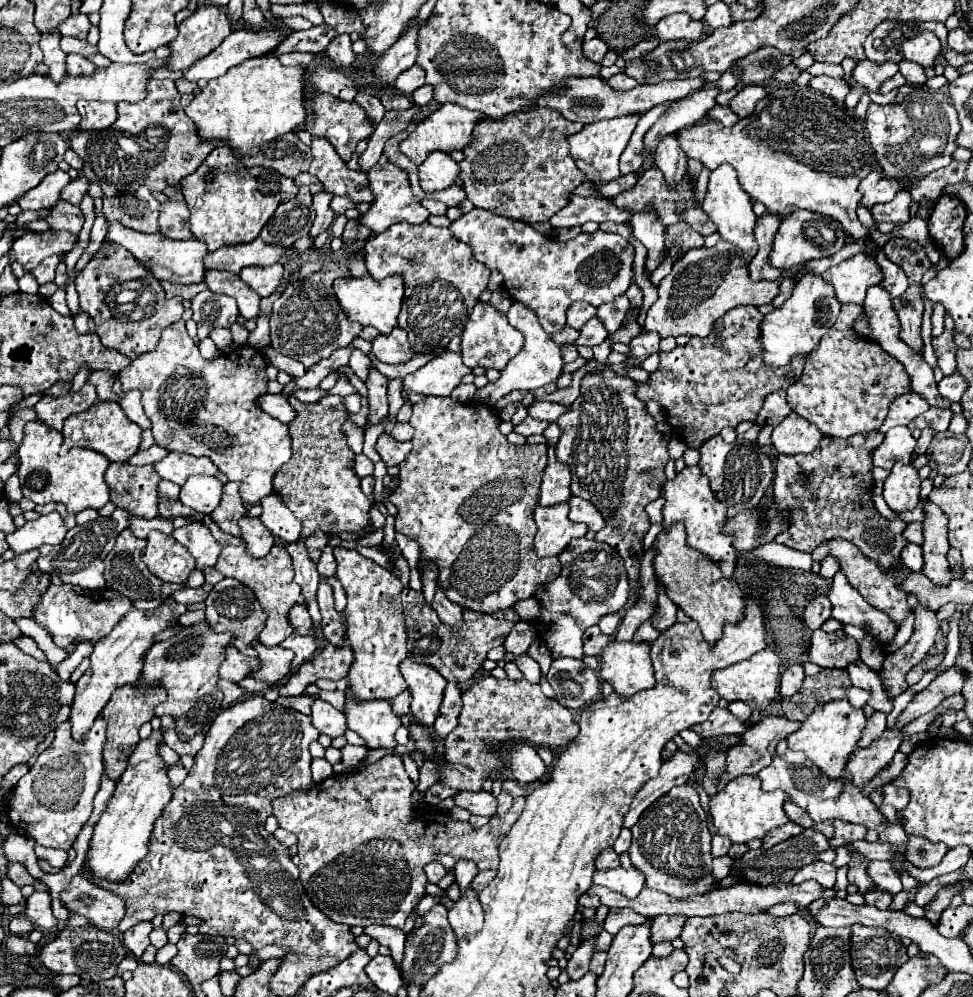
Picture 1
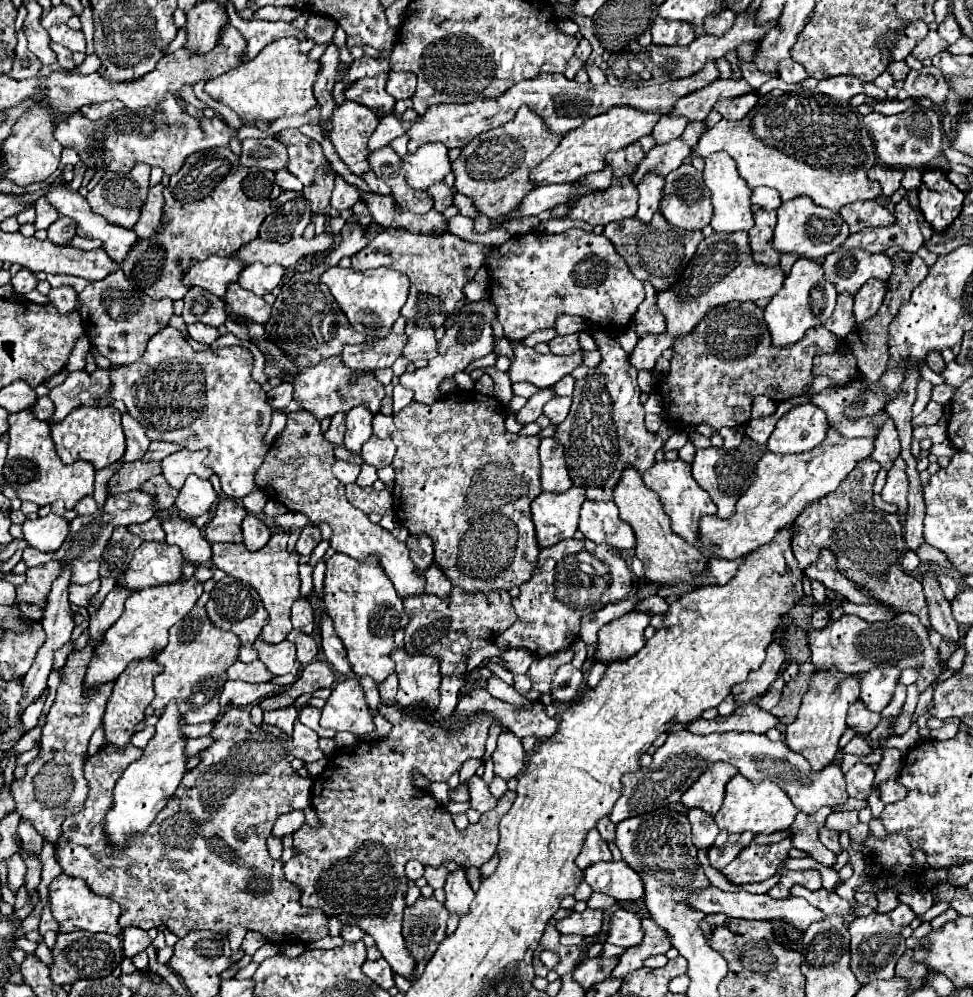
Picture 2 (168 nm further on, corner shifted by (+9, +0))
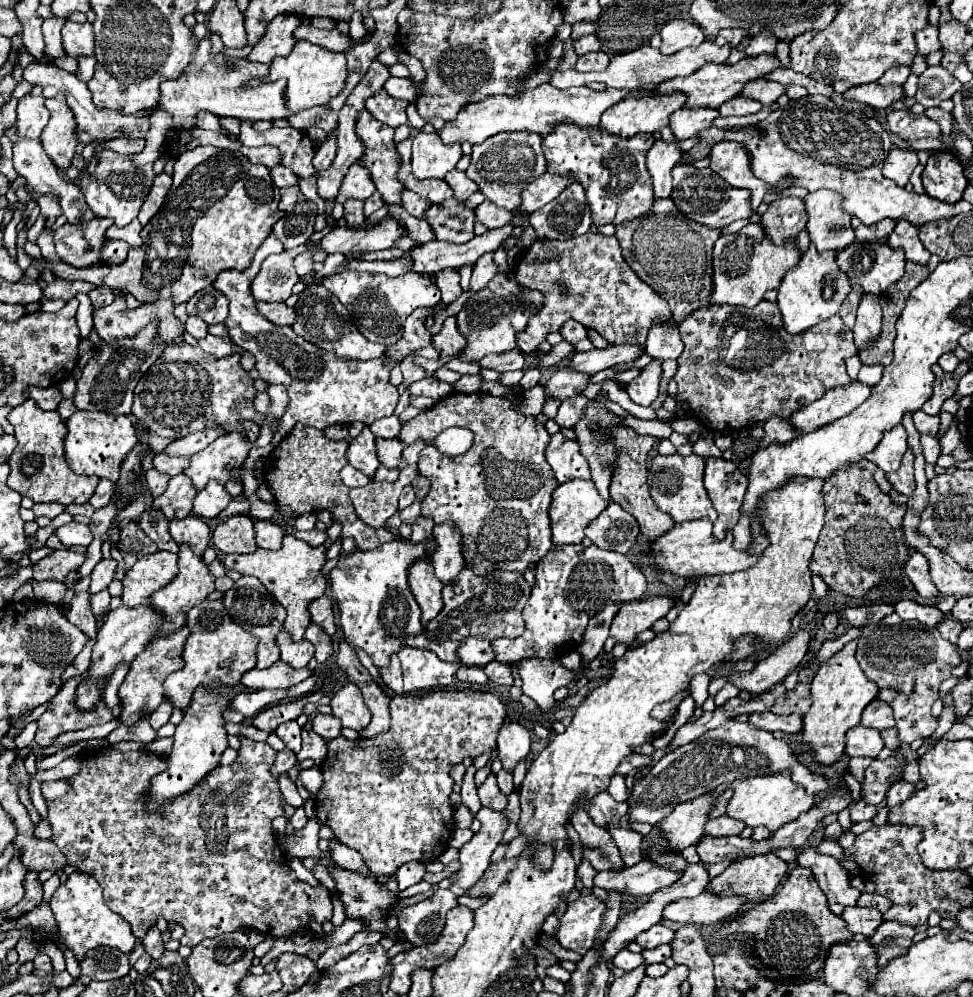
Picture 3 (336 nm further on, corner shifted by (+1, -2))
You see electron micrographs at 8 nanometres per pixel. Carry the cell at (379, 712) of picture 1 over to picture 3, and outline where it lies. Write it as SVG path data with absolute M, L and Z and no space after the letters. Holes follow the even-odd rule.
M348 682L332 696L332 714L342 722L344 728L352 728L356 732L364 730L370 724L370 712L364 704L362 692L356 684Z

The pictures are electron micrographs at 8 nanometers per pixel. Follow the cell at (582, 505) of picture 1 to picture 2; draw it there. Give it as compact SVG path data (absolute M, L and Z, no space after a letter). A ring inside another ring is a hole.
M586 500L584 506L580 508L580 524L578 530L592 542L596 544L610 544L618 550L630 550L634 548L634 532L628 522L622 522L618 516L618 506L614 502L592 502Z

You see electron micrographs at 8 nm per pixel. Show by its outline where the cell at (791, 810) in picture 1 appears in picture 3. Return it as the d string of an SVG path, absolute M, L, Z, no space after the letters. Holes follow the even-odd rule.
M806 846L798 854L798 864L814 872L820 888L824 888L828 906L836 916L842 914L844 906L856 906L860 890L850 884L850 872L844 870L834 856L820 854L816 846Z

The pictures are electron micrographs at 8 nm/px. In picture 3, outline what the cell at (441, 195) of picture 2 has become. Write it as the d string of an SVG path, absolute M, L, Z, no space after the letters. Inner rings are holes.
M458 170L448 172L448 176L444 180L454 190L454 198L460 200L460 202L466 202L478 190L478 186L464 172L458 172Z

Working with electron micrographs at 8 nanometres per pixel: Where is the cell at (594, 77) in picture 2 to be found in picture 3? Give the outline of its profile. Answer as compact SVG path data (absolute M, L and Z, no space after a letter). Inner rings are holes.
M592 52L592 54L578 58L576 70L580 70L580 72L602 72L604 68L608 68L608 60L610 60L610 56L606 52Z

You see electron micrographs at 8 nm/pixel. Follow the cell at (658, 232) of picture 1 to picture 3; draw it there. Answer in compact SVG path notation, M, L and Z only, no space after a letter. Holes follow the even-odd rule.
M656 140L648 152L648 172L652 176L654 198L668 198L672 192L670 170L680 162L680 146Z

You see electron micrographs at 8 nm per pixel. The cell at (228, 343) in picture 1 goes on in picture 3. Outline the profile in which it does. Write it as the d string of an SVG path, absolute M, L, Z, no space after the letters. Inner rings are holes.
M190 316L186 320L186 332L192 334L196 340L200 340L208 334L208 324L204 324L204 320L200 320L198 316Z

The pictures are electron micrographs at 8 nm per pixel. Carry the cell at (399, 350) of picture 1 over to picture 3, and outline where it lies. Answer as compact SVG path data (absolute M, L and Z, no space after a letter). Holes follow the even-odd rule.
M450 316L444 322L444 328L432 336L432 346L438 350L438 354L442 358L450 358L456 356L464 346L466 346L466 338L458 332L456 328L456 318Z

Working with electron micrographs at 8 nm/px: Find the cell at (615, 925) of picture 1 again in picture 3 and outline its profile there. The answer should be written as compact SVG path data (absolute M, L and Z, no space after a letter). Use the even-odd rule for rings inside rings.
M656 924L648 932L642 932L640 936L636 936L634 942L642 948L656 948L660 944L670 944L672 938L674 938L674 930L670 930L662 924Z

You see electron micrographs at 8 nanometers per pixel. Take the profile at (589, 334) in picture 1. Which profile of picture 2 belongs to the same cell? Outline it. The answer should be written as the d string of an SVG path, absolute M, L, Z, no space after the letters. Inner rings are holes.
M572 334L572 336L554 336L550 342L550 352L552 354L574 354L580 344L578 344L578 334Z

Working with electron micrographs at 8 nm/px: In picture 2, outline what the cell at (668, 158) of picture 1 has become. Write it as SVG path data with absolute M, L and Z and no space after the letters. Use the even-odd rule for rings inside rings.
M664 114L664 116L656 122L652 136L656 138L656 142L658 142L658 144L666 144L666 142L670 142L670 140L678 138L678 136L684 132L684 128L686 128L686 126L688 126L688 118Z

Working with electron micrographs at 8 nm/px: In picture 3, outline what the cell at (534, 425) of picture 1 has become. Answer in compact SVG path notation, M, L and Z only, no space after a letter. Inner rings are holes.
M560 364L558 370L544 384L546 398L554 398L562 402L570 396L580 394L580 390L584 390L586 384L588 384L588 376L570 370L566 364Z

